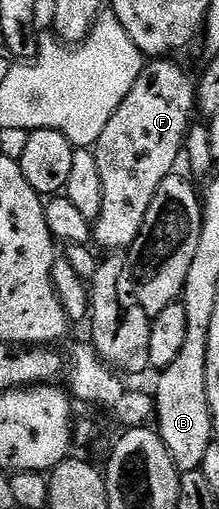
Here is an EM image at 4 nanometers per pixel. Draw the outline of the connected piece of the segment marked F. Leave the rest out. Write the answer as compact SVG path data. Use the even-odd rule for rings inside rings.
M164 56L144 65L137 76L133 88L129 88L129 96L121 100L117 112L105 124L105 132L94 144L93 153L97 160L97 172L101 172L101 212L93 223L93 238L107 250L123 250L134 247L137 236L141 232L141 224L145 224L145 212L149 212L149 204L153 204L153 196L165 180L181 162L185 150L187 132L192 125L191 113L197 110L197 82L194 77L183 74L181 67L170 57Z

